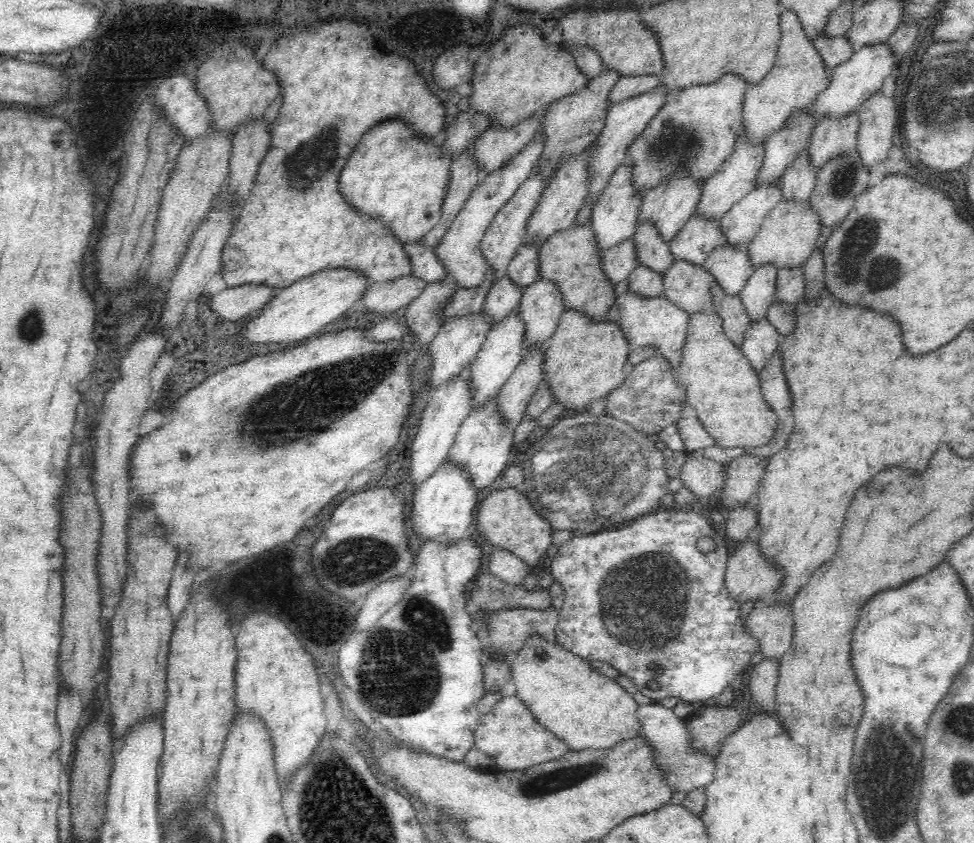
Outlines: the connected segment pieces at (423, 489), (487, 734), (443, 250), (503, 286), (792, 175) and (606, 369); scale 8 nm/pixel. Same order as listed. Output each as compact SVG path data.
M446 458L415 488L412 496L412 527L424 542L431 540L447 546L452 542L458 542L460 537L468 533L472 524L471 513L476 506L478 491L468 471Z
M502 697L490 712L479 717L474 732L474 746L482 753L494 757L494 764L502 771L526 770L541 762L556 760L568 752L566 741L536 721L527 704L518 697Z
M537 132L510 162L503 164L492 174L486 175L472 191L470 198L458 211L447 233L436 246L436 255L442 261L446 274L455 277L456 288L470 288L483 281L489 268L486 257L480 251L482 237L486 234L486 228L492 224L494 216L498 214L498 210L516 194L518 188L533 174L540 156L544 152L544 142L546 142L546 135Z
M506 274L492 285L480 313L488 314L491 326L496 326L518 308L522 295L522 287Z
M806 148L784 169L780 186L782 199L806 201L814 191L816 180L817 171L810 161L810 151Z
M565 310L560 317L558 327L548 340L546 353L544 354L545 384L552 393L552 400L564 405L565 412L582 411L597 398L607 396L607 393L620 386L624 381L624 364L628 360L631 346L626 341L626 334L616 321L592 320L576 310Z

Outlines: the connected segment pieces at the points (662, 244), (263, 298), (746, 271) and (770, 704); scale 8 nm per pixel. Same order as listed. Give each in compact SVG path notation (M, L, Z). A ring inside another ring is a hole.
M652 221L640 223L632 238L638 264L646 265L662 274L672 266L675 260L674 255L670 253L669 242L662 239L658 227Z
M245 284L226 287L210 298L208 306L217 312L221 319L230 322L246 321L270 302L272 296L282 288L270 285Z
M724 242L707 256L703 265L726 294L738 295L755 271L748 258L746 247L734 247Z
M762 660L755 665L750 679L745 683L743 690L758 712L774 712L778 674L779 660Z

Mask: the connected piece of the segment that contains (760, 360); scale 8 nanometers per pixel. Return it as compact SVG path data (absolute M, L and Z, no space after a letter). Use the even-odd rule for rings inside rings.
M767 317L751 321L751 324L740 347L752 369L760 374L766 363L774 356L776 348L779 348L782 336Z

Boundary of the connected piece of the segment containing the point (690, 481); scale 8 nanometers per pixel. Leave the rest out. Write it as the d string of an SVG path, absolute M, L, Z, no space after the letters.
M688 457L679 478L696 498L710 496L725 484L726 465L708 458Z

